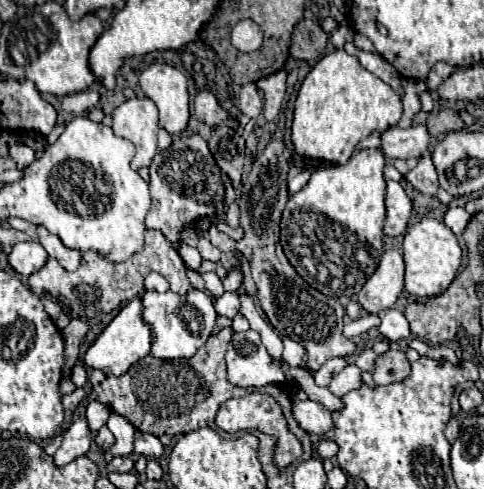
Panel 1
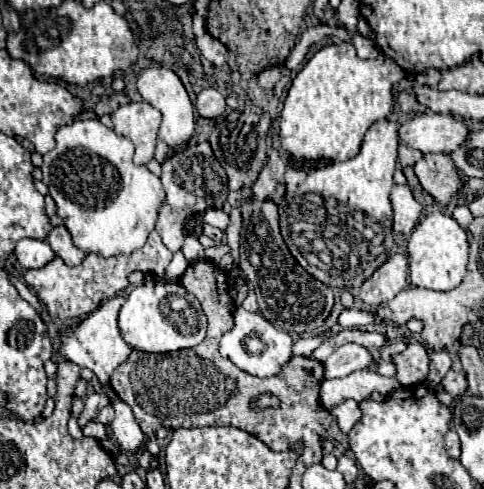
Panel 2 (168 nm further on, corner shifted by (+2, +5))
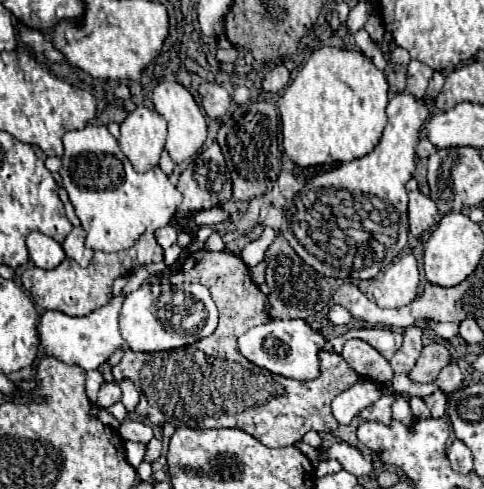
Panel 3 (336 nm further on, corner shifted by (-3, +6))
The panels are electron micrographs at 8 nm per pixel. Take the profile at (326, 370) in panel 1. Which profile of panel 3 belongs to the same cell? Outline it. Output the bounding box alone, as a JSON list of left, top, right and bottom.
[342,340,394,384]

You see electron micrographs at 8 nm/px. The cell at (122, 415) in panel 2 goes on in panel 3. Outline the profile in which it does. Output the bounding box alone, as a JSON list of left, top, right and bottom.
[120,380,138,412]

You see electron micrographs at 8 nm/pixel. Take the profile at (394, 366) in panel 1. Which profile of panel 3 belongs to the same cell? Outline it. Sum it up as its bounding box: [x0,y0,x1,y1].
[410,344,450,382]

